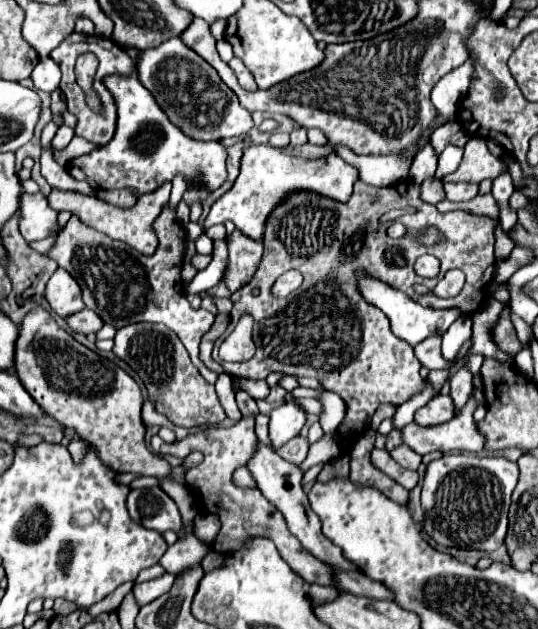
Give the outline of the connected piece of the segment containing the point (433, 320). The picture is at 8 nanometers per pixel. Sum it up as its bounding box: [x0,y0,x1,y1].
[356,270,462,346]

